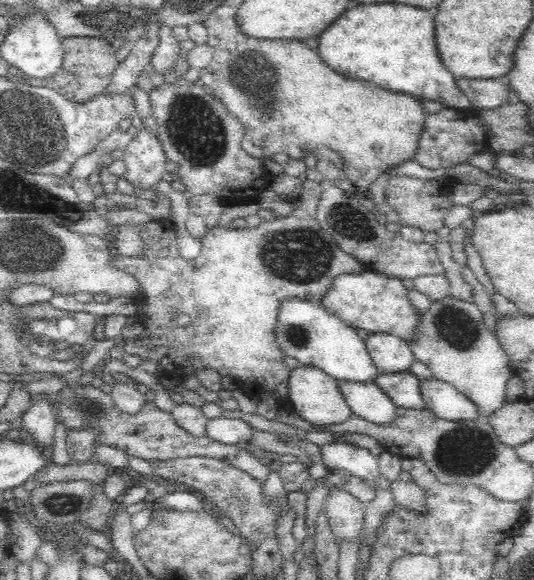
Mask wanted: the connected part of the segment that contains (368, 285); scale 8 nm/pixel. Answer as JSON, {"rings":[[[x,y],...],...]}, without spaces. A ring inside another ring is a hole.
{"rings":[[[365,270],[361,275],[338,276],[322,298],[321,305],[350,328],[394,335],[412,345],[420,338],[423,312],[410,301],[408,290],[398,278]]]}

